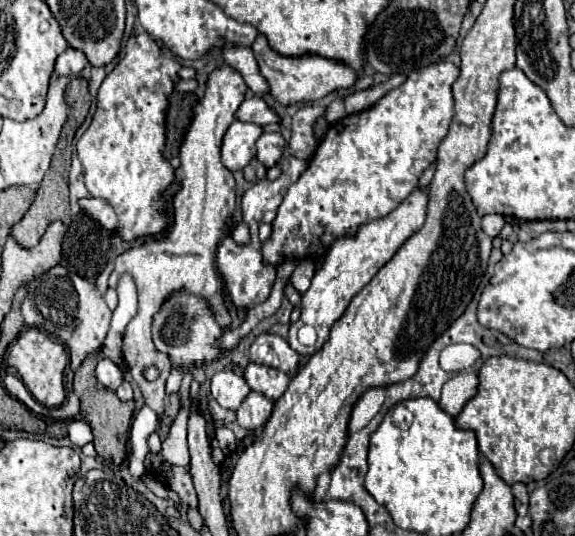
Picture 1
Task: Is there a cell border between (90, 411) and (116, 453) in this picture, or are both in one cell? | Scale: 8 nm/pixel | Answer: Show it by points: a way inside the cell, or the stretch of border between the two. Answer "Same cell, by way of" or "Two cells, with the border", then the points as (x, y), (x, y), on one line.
Same cell, by way of (103, 432)

